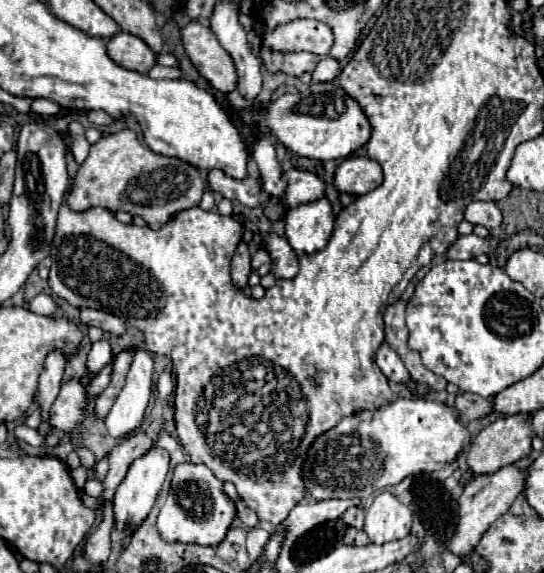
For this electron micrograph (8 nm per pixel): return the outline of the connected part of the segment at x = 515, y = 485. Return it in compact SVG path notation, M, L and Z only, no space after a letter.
M514 465L502 467L492 475L478 475L474 477L462 491L458 499L458 525L454 535L446 541L446 549L458 557L466 557L474 551L474 547L480 543L482 535L490 529L490 525L502 517L514 499L518 497L518 491L522 491L522 469L516 469Z

